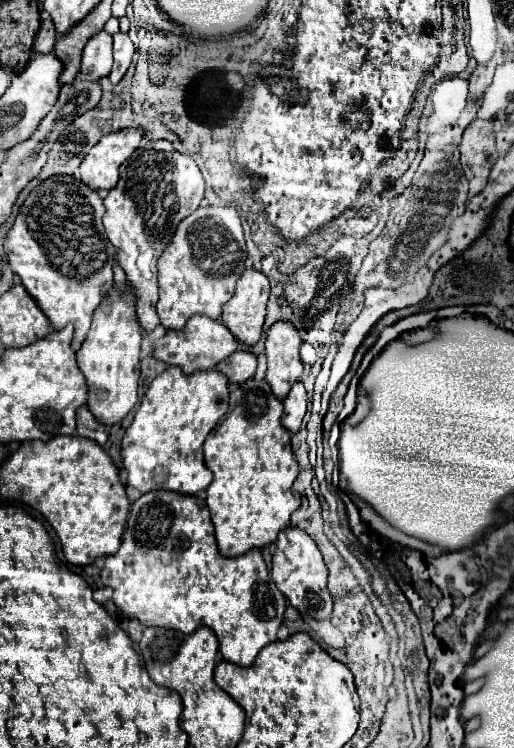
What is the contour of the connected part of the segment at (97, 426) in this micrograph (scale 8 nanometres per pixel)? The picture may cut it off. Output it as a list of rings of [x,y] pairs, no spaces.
[[[82,406],[78,410],[78,434],[80,436],[90,438],[90,440],[98,442],[100,446],[104,446],[108,442],[108,430],[110,430],[110,426],[100,424],[100,420],[96,420],[86,406]]]

